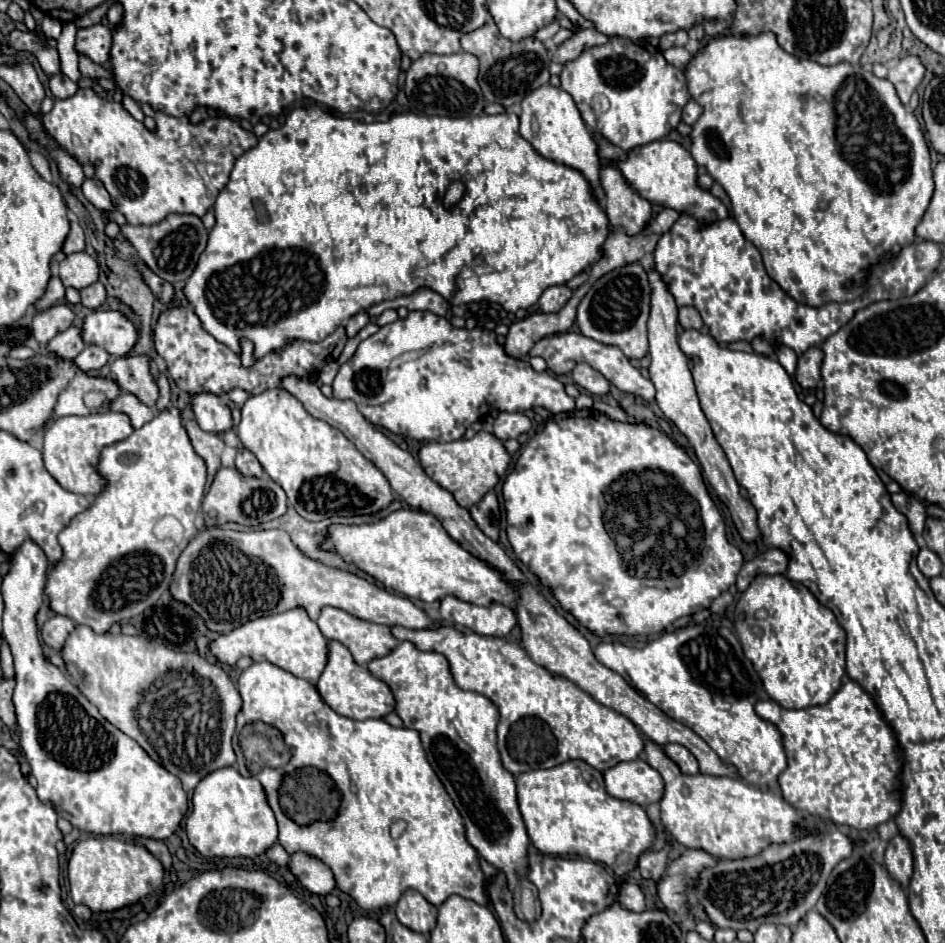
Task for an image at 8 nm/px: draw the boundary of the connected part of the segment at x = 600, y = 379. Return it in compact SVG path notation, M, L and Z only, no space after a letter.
M576 365L572 371L572 379L576 385L580 385L582 389L586 389L592 395L606 395L610 393L610 383L606 381L606 377L602 373L598 373L596 369L592 369L590 365Z

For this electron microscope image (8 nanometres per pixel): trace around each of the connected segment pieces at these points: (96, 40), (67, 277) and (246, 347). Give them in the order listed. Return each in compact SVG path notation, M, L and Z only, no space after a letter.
M92 25L80 29L76 35L76 51L88 55L94 63L110 61L110 47L112 47L112 27L108 25Z
M86 251L72 253L60 263L58 277L64 283L64 287L84 289L98 281L98 265Z
M240 339L240 361L244 367L254 367L256 359L254 359L254 343L250 343L250 339Z

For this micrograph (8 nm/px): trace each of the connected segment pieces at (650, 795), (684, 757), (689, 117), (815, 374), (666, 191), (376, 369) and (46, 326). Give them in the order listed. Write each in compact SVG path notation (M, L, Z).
M622 761L604 771L606 791L616 799L626 799L636 805L650 805L662 799L664 783L658 771L654 771L646 761Z
M668 743L664 747L664 753L680 767L680 771L684 775L696 775L698 773L698 761L694 759L694 755L686 747L676 745L676 743Z
M690 99L690 101L686 103L684 111L682 111L682 121L688 123L688 125L694 125L696 119L700 117L700 113L702 113L702 107L700 107L694 99Z
M810 347L810 351L798 357L798 369L794 379L802 389L816 389L820 383L820 365L822 365L822 351L820 347Z
M654 141L644 147L636 147L628 153L628 159L618 165L624 179L650 203L660 203L664 207L676 209L686 215L694 215L702 223L712 223L714 219L728 217L726 205L716 199L710 191L704 191L696 183L696 161L690 151L676 141Z
M412 311L404 321L394 321L380 327L380 331L364 339L350 361L346 361L334 379L334 397L352 399L360 413L372 423L396 435L412 437L416 441L456 441L464 431L490 411L490 397L500 411L526 411L544 407L552 413L574 411L574 399L566 395L564 385L542 371L536 373L528 361L508 357L496 343L496 333L476 327L472 331L450 325L444 317L428 311Z
M52 305L34 315L34 329L32 335L38 343L48 343L54 335L66 331L74 323L76 315L70 311L68 305Z

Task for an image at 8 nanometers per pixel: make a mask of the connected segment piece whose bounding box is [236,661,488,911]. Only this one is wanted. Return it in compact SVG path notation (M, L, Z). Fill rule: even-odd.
M268 661L254 663L252 667L244 669L238 677L238 691L242 695L242 709L238 713L236 733L240 733L242 727L248 723L264 721L278 729L284 741L294 747L294 755L286 769L266 767L258 775L254 775L264 785L268 803L276 815L280 829L278 843L282 839L282 847L290 855L302 851L326 863L334 871L338 887L366 911L392 907L400 899L400 893L406 889L420 891L436 907L444 903L450 895L462 895L480 905L488 903L484 893L484 875L478 865L478 853L474 851L474 847L470 847L470 843L464 837L462 817L458 815L458 809L454 807L452 799L448 797L446 789L442 787L440 779L430 767L418 731L406 727L392 727L384 719L354 721L342 717L324 703L314 683L300 679L290 671ZM308 715L314 715L316 721L306 723L304 719ZM396 819L404 819L408 827L402 837L392 839L390 823Z

